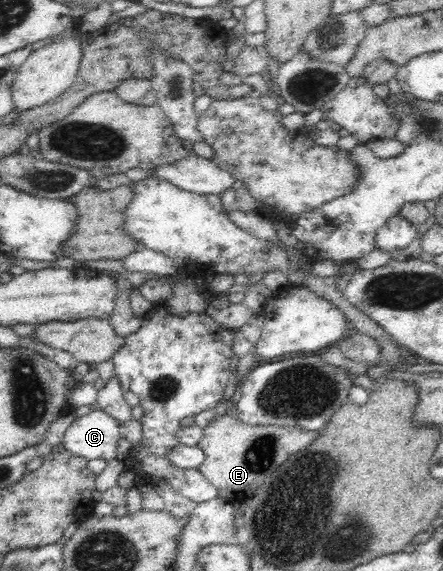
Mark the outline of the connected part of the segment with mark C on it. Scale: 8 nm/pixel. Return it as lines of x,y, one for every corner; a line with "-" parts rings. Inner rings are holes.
92,410
72,421
63,435
62,445
68,452
87,460
104,459
109,462
116,458
120,438
120,422
102,410

